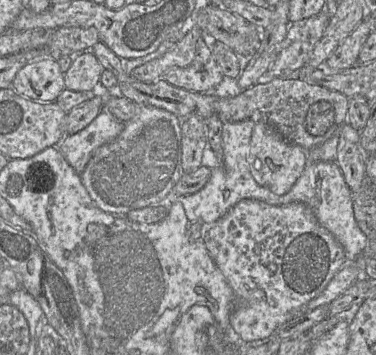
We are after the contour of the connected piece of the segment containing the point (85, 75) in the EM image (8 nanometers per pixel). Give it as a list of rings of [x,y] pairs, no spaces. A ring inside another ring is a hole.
[[[89,51],[72,57],[71,66],[64,73],[65,89],[72,91],[91,91],[92,98],[101,95],[101,76],[105,69]]]

